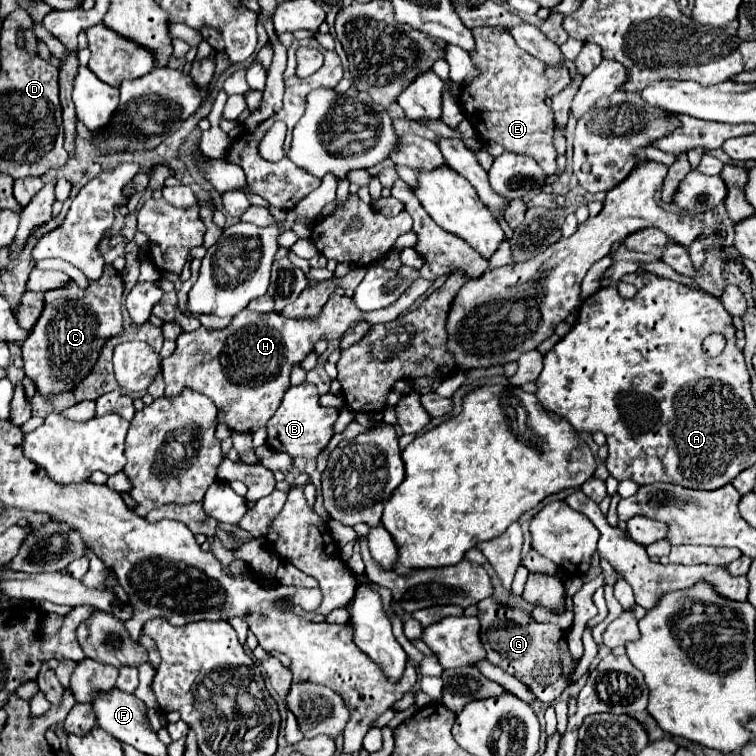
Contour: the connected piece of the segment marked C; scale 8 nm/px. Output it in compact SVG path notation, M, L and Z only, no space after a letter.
M111 265L105 267L99 281L89 283L87 291L81 291L75 283L71 283L67 291L47 291L43 315L21 345L25 375L37 385L45 399L71 391L91 373L101 345L111 337L121 335L121 299L123 279Z

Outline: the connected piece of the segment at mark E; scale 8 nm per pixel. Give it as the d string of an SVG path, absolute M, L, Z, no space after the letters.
M477 27L475 35L475 51L469 53L473 63L481 69L481 75L463 87L459 105L465 115L473 121L479 139L483 143L497 141L507 151L527 153L537 159L537 163L547 171L547 175L557 173L557 151L553 145L553 111L545 105L547 97L557 95L567 87L571 75L565 67L553 69L543 61L527 55L527 51L519 49L511 33L503 27Z

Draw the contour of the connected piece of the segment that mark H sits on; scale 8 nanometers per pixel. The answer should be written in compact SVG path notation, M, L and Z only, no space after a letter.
M427 279L415 281L397 303L383 309L379 315L373 315L373 311L363 315L351 297L339 297L335 293L327 301L327 307L323 307L323 315L319 315L321 319L315 319L315 323L307 323L307 319L287 319L275 311L255 313L245 309L235 315L235 319L225 329L215 331L199 327L193 333L181 333L177 337L175 353L161 361L167 383L165 395L175 395L183 387L191 387L197 393L207 395L217 405L217 409L225 411L229 429L255 433L257 429L263 429L275 415L285 391L291 385L291 367L301 363L303 357L313 351L313 345L319 339L341 339L357 319L365 319L369 323L393 321L399 317L399 313L407 311L431 285L433 281Z

